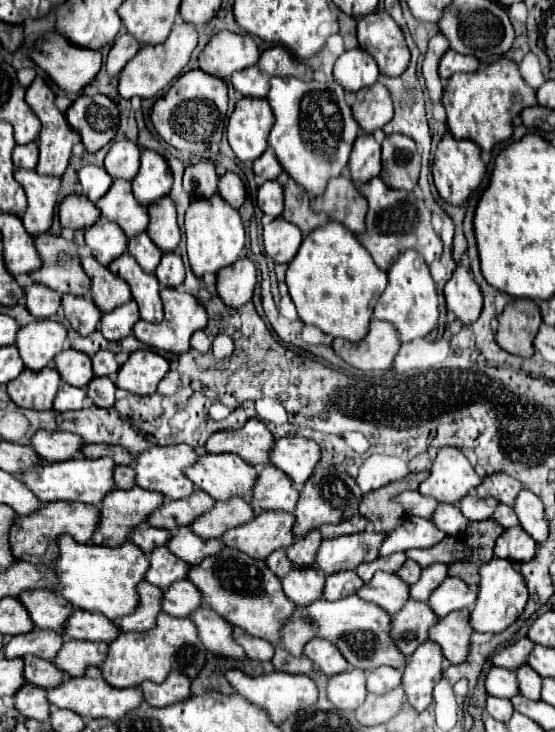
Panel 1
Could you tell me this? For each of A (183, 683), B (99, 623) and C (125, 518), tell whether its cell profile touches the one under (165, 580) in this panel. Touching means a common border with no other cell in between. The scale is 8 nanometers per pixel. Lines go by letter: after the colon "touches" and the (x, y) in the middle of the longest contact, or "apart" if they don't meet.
A: apart
B: apart
C: apart

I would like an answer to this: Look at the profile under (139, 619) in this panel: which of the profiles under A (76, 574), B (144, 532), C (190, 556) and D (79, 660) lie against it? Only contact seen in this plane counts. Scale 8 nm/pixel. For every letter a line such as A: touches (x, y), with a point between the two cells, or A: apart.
A: touches (137, 602)
B: apart
C: apart
D: apart

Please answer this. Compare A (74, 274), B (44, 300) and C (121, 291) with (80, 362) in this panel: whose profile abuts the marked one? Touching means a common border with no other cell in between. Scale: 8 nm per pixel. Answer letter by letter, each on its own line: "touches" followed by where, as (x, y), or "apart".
A: apart
B: apart
C: apart

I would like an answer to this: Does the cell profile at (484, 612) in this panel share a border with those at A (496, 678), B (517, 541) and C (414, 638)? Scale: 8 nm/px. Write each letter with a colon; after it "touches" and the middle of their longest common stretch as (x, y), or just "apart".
A: apart
B: touches (504, 558)
C: apart

